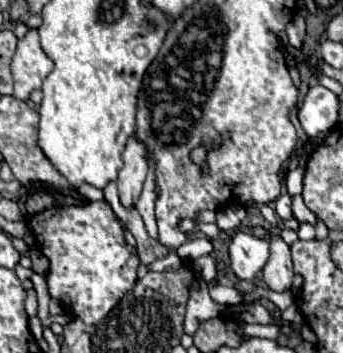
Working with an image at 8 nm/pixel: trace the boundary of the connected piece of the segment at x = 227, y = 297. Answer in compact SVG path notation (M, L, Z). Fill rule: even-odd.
M225 285L209 287L209 295L219 305L237 305L237 303L243 301L241 291L237 291L235 287L225 287Z

